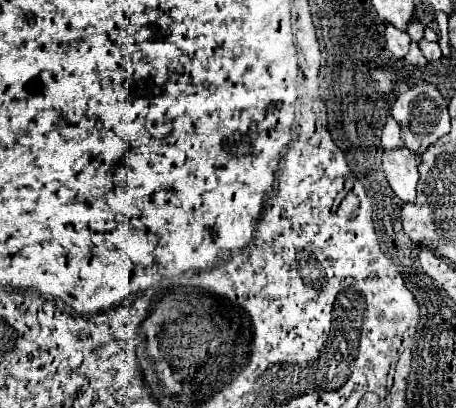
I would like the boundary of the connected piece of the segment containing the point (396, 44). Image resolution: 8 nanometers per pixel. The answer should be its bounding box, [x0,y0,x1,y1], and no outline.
[386,24,410,58]

